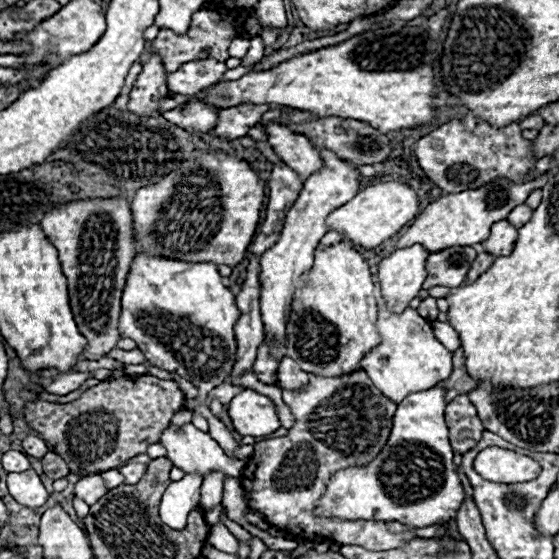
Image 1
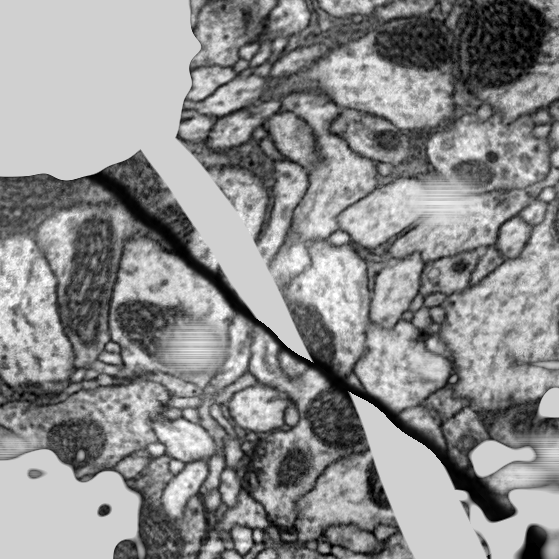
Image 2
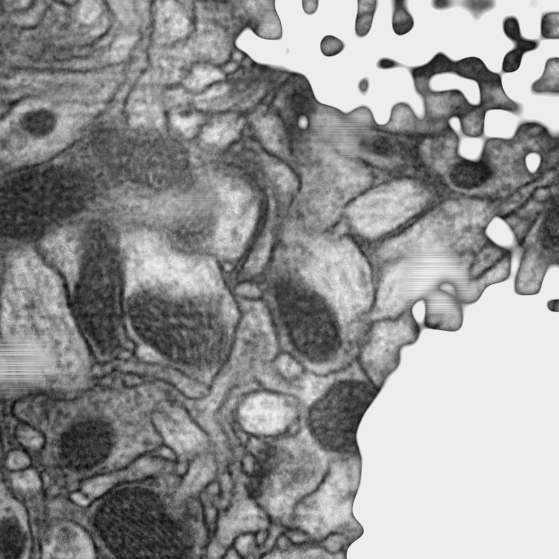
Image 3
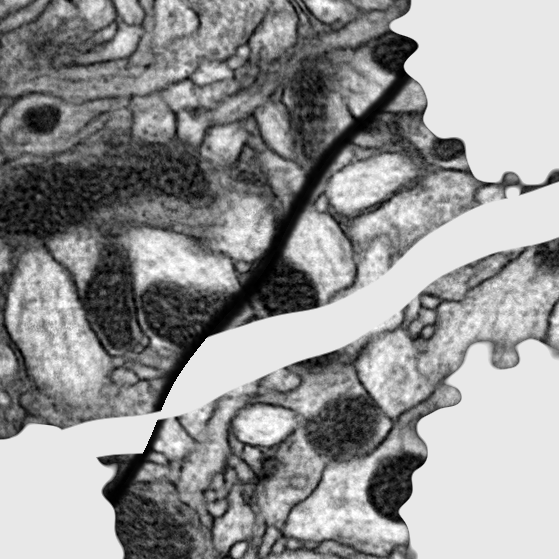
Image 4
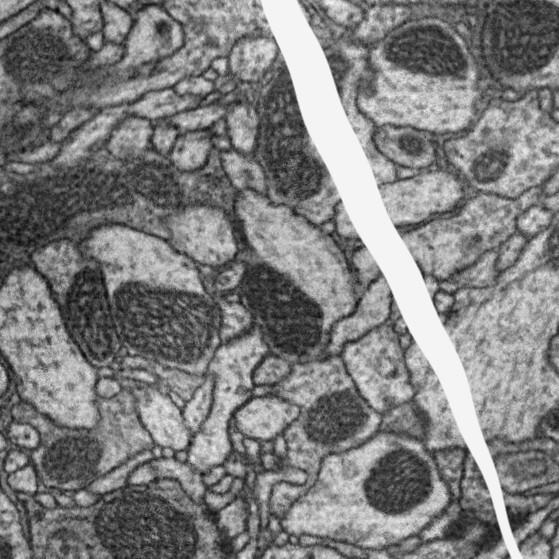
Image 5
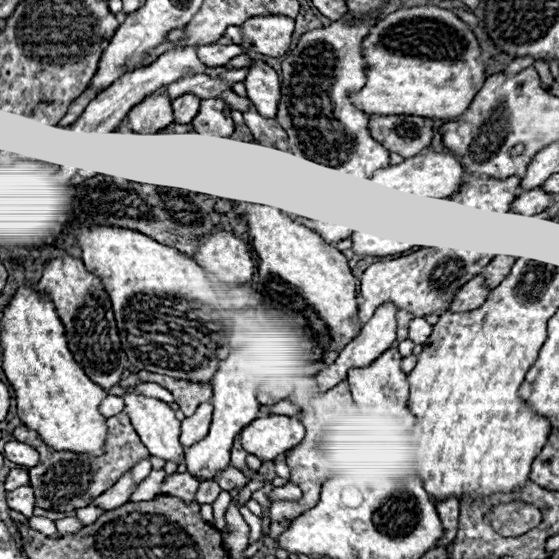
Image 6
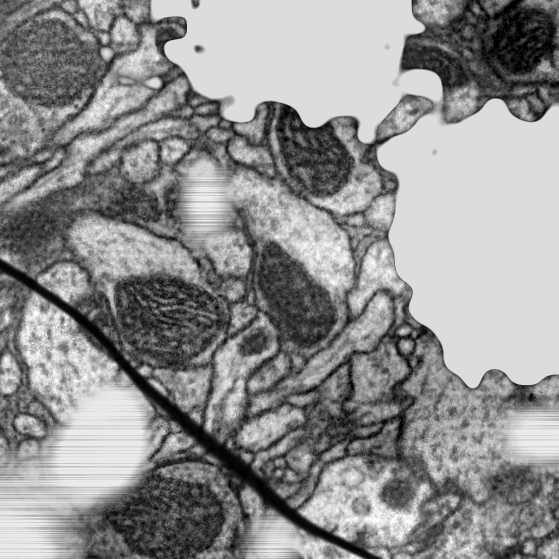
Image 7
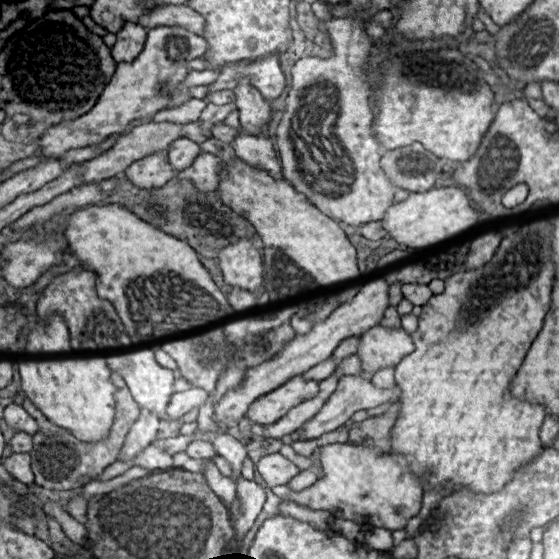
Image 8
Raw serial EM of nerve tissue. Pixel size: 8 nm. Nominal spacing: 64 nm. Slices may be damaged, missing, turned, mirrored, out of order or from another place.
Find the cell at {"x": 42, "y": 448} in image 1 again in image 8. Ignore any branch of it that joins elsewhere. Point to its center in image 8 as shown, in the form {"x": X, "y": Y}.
{"x": 15, "y": 416}

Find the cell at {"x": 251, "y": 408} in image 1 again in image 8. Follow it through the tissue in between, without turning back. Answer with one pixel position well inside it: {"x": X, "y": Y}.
{"x": 266, "y": 412}

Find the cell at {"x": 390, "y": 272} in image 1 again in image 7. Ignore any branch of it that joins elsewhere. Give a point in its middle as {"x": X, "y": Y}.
{"x": 363, "y": 334}

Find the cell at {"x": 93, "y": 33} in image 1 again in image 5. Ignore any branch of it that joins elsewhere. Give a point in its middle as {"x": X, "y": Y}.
{"x": 86, "y": 2}

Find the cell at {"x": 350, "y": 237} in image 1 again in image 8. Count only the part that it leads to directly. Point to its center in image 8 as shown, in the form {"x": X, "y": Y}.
{"x": 445, "y": 215}

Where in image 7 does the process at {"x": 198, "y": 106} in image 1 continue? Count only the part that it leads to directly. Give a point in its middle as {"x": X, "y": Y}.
{"x": 171, "y": 150}

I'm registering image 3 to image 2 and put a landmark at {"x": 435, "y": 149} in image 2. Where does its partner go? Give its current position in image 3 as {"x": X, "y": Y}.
{"x": 426, "y": 151}

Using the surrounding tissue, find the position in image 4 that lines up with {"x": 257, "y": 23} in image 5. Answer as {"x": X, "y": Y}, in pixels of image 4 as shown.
{"x": 276, "y": 11}

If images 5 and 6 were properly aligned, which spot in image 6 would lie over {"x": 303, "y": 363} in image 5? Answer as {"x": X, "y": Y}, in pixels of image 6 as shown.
{"x": 310, "y": 383}

